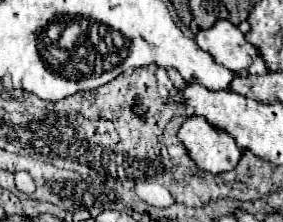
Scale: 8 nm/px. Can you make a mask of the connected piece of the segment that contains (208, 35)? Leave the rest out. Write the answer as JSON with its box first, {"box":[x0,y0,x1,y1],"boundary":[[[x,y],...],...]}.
{"box":[194,20,258,72],"boundary":[[[218,20],[212,28],[198,30],[194,42],[198,44],[198,48],[208,52],[214,62],[226,66],[232,72],[246,70],[252,64],[252,56],[258,52],[228,20]]]}

